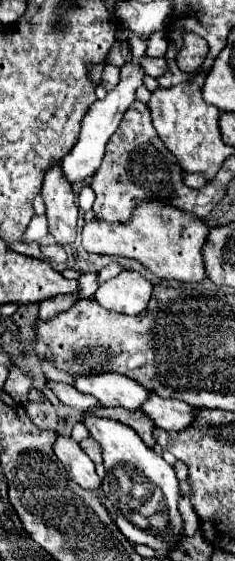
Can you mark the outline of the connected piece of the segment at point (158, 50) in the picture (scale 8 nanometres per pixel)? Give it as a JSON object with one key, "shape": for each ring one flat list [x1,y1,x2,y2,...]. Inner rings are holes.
{"shape":[[153,34,149,40,147,40,147,50,145,54,147,56,163,56,167,52,167,40,161,36,161,34]]}

